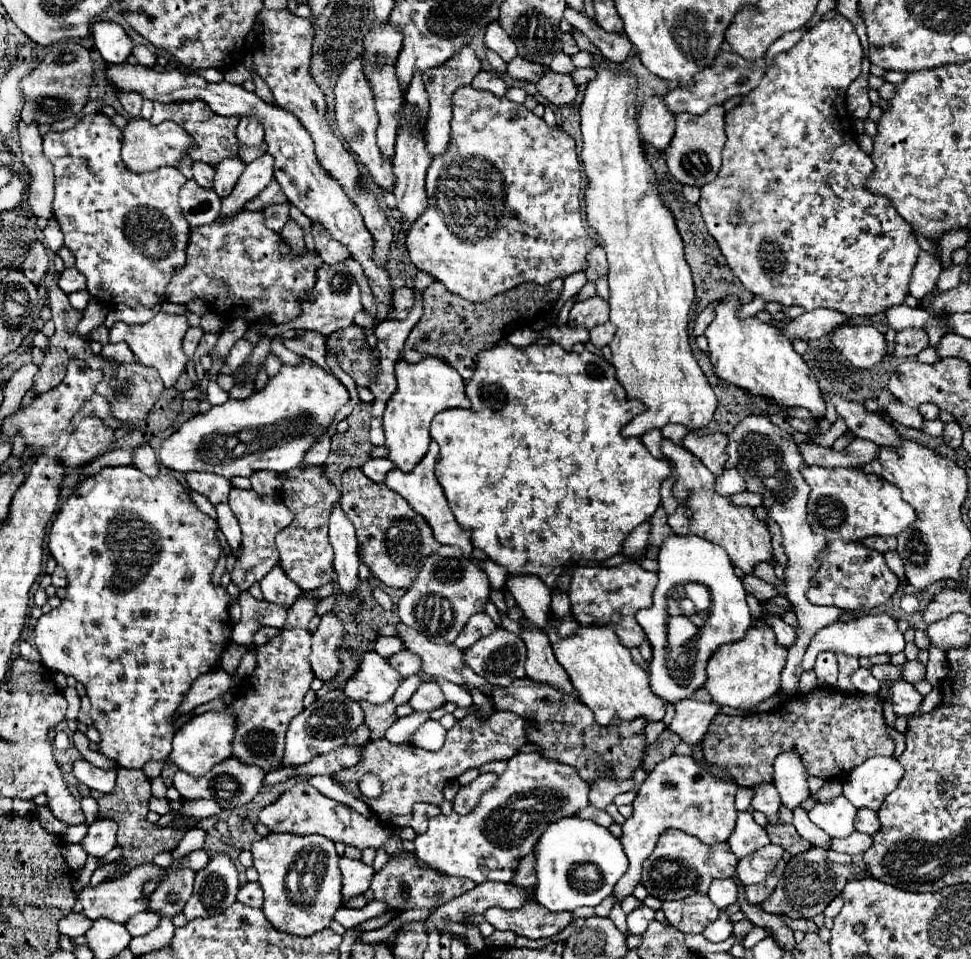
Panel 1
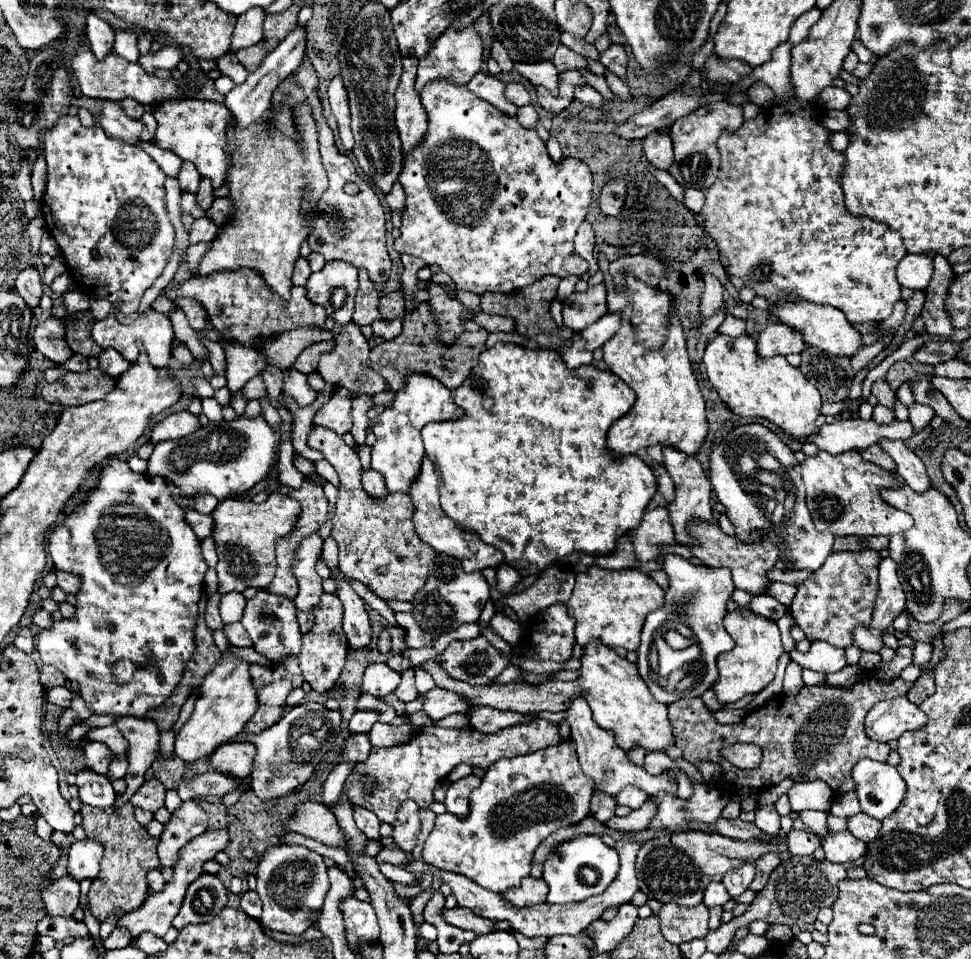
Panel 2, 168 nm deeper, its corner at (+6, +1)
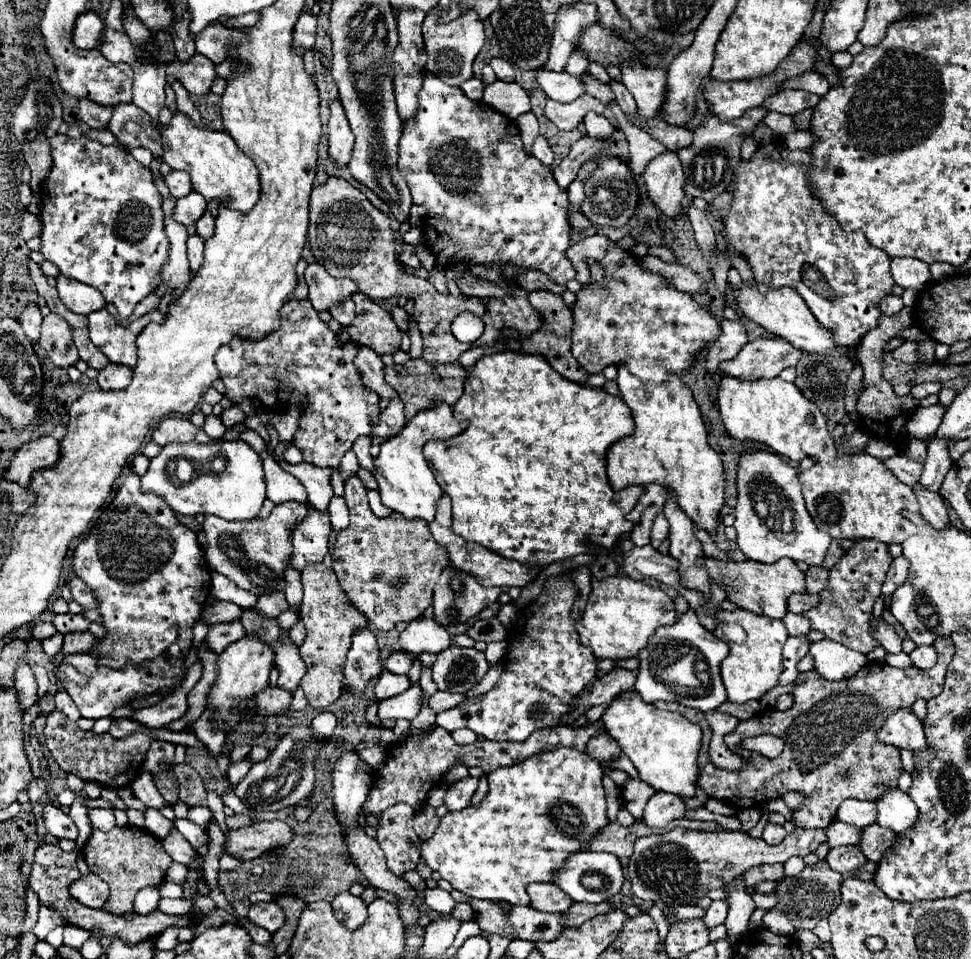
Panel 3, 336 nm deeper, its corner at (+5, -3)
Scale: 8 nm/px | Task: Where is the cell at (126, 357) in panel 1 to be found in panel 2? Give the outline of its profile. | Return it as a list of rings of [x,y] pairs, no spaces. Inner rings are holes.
[[[108,348],[100,354],[100,370],[110,376],[110,378],[118,378],[122,372],[126,372],[130,368],[130,362],[124,360],[124,356],[120,356],[116,350]]]

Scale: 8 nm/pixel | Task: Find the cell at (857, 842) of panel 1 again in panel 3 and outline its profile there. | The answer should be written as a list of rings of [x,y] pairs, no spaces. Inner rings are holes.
[[[837,846],[837,848],[829,850],[825,862],[833,870],[837,870],[839,874],[851,876],[853,872],[857,872],[867,862],[867,858],[863,856],[859,846]]]

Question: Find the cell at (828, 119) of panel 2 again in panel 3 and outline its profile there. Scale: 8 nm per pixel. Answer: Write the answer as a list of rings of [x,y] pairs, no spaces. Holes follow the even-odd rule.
[[[767,112],[763,122],[779,136],[787,136],[787,134],[793,134],[797,132],[795,124],[793,124],[793,116],[789,114],[777,114],[777,112]]]

